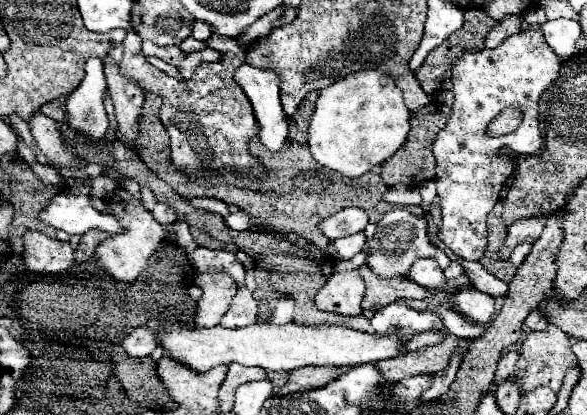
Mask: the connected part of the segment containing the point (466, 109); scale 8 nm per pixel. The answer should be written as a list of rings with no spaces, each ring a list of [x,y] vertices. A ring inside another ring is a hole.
[[[539,30],[531,32],[517,32],[515,36],[507,38],[503,44],[499,44],[493,50],[481,50],[481,52],[465,52],[457,64],[453,66],[453,106],[451,116],[445,124],[445,128],[437,134],[433,142],[433,154],[437,160],[437,196],[441,198],[441,210],[443,210],[443,224],[439,230],[439,238],[461,258],[465,260],[479,260],[487,246],[487,228],[485,218],[491,212],[491,208],[499,200],[499,190],[505,184],[505,180],[513,174],[515,162],[521,156],[535,154],[543,140],[541,140],[541,116],[543,116],[543,100],[545,94],[549,94],[551,84],[555,84],[555,76],[559,76],[560,58],[545,44],[543,34]],[[515,106],[523,112],[523,124],[501,138],[491,138],[487,134],[489,122],[505,108]]]

